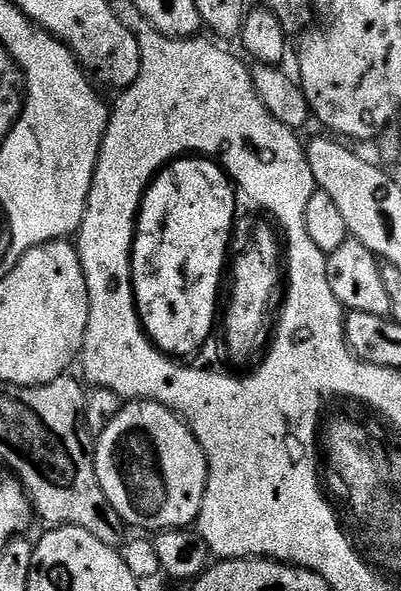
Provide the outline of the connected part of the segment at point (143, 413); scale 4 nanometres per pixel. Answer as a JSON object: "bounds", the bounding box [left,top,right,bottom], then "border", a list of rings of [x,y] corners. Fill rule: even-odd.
{"bounds":[95,400,207,532],"border":[[[150,400],[128,401],[123,410],[117,412],[113,424],[97,436],[95,471],[101,492],[105,492],[109,504],[128,527],[140,526],[143,532],[162,532],[191,528],[198,523],[207,483],[207,457],[194,432],[168,406]]]}

